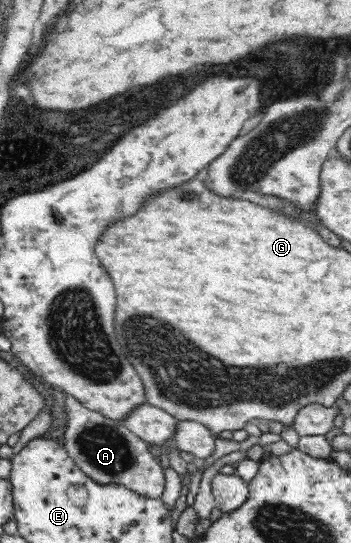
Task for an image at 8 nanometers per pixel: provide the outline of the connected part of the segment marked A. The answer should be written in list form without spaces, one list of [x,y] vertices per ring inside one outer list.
[[[74,396],[64,397],[66,427],[62,431],[64,431],[68,455],[76,461],[76,465],[100,484],[123,484],[124,487],[142,496],[160,499],[166,484],[164,469],[148,451],[148,443],[134,432],[130,432],[124,422],[88,410]]]

